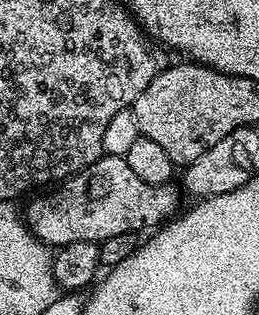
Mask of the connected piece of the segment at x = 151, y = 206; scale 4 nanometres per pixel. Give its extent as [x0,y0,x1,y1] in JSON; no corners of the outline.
[27,154,182,249]

